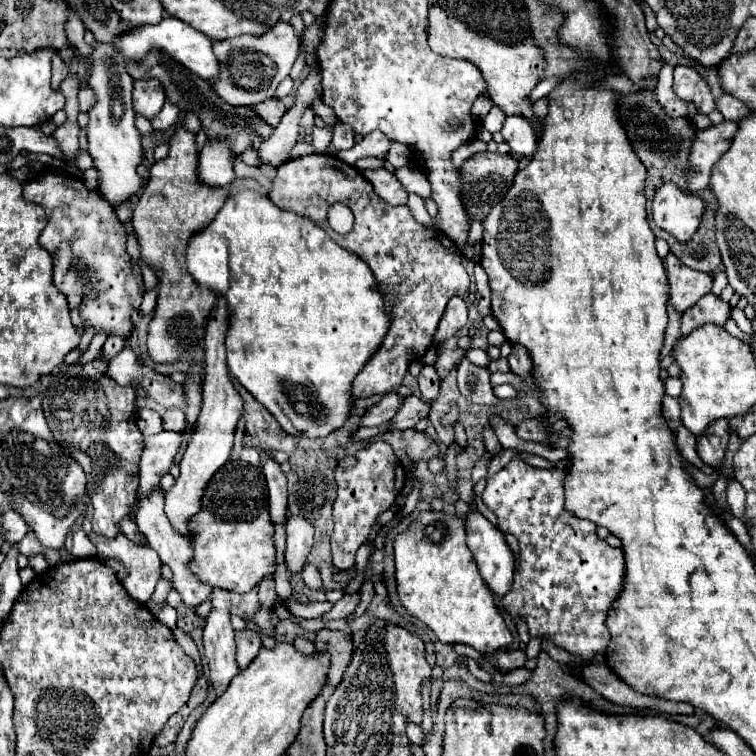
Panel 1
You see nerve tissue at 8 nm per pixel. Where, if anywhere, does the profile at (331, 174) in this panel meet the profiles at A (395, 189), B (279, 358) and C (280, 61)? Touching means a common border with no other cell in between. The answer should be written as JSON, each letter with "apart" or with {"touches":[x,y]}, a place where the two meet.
{"A":{"touches":[378,194]},"B":{"touches":[362,261]},"C":"apart"}

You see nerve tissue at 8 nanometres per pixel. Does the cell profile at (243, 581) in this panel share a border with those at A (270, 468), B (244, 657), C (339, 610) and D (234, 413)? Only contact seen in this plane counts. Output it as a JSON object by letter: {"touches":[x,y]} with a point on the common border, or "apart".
{"A":{"touches":[267,495]},"B":"apart","C":"apart","D":{"touches":[201,497]}}

